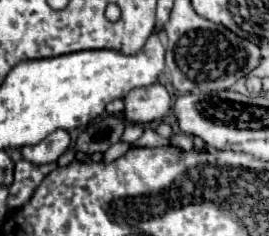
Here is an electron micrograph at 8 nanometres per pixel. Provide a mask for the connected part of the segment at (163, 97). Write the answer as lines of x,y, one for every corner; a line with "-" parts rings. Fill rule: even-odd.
158,82
144,86
144,88
134,88
132,92
126,94
124,102
126,102
124,116
126,120
134,124
146,124
146,122
160,120
168,114
172,106
172,98
168,90

